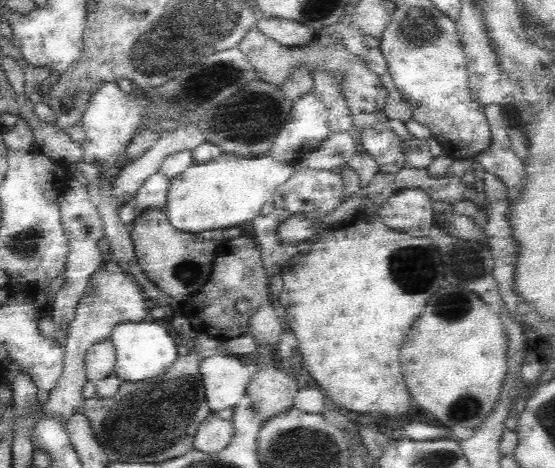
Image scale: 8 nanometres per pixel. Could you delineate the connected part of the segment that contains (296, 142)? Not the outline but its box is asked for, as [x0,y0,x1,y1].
[269,93,331,164]

